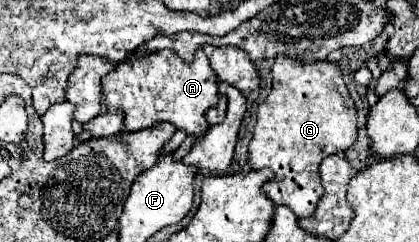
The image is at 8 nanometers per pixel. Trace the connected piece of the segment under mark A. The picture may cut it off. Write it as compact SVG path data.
M159 50L159 52L151 52L151 54L139 54L139 56L135 56L135 52L131 52L131 56L127 56L127 60L119 62L119 66L115 70L111 70L109 74L105 74L101 78L101 86L103 86L107 110L123 110L127 132L149 128L159 122L173 122L177 128L183 128L187 134L201 138L207 130L205 110L215 106L215 102L219 100L219 84L217 84L215 72L211 70L203 50L195 52L193 62L185 62L179 54L173 54L173 50Z

